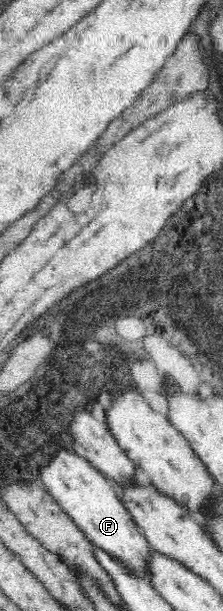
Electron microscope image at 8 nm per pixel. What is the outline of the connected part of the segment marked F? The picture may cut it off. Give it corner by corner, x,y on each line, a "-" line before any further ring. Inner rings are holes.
64,448
49,454
44,466
38,468
38,478
55,502
85,534
92,547
98,548
116,563
120,563
130,577
151,580
150,564
155,551
134,522
130,511
123,505
122,497
111,481
78,452
70,452

